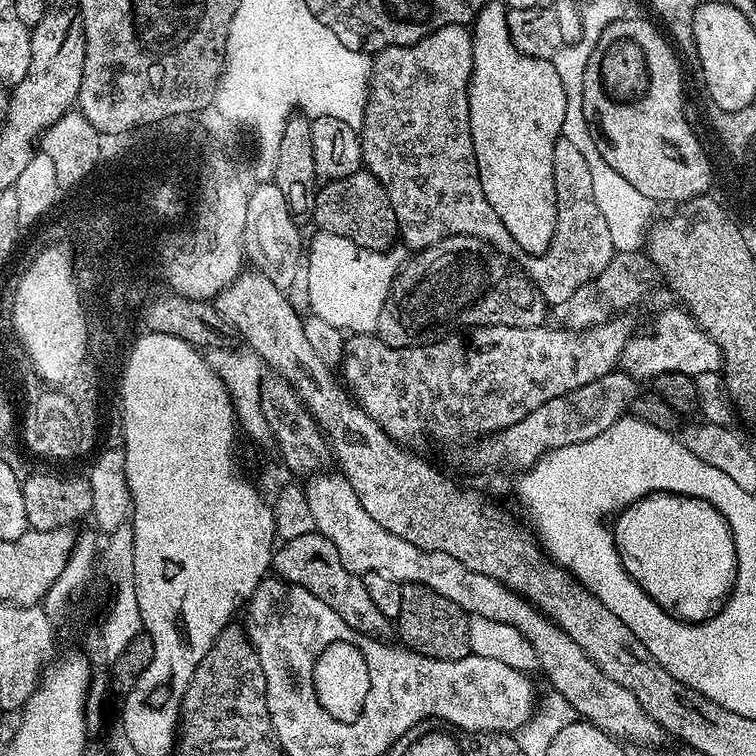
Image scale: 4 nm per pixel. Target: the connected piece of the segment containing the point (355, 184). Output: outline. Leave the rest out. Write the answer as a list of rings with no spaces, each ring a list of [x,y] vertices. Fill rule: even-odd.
[[[367,170],[321,183],[310,220],[317,224],[315,227],[319,231],[350,238],[350,242],[371,252],[391,249],[392,243],[398,240],[398,225],[390,198],[378,178],[374,178],[374,174]]]

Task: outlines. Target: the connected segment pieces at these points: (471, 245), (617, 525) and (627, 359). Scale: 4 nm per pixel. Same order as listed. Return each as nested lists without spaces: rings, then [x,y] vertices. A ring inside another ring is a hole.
[[[447,236],[428,248],[419,249],[413,256],[416,257],[409,264],[407,261],[396,273],[392,288],[382,306],[382,314],[378,314],[375,335],[382,342],[386,342],[386,346],[409,348],[415,344],[428,344],[432,340],[441,339],[453,330],[471,330],[495,324],[515,328],[539,328],[545,323],[544,315],[549,315],[550,305],[544,301],[544,296],[527,275],[478,238]]]
[[[644,492],[644,496],[636,496],[636,500],[628,500],[624,508],[612,508],[612,512],[604,512],[600,516],[600,528],[608,532],[608,540],[612,540],[612,552],[616,552],[616,568],[624,568],[624,576],[652,600],[652,604],[664,604],[664,608],[680,608],[680,616],[724,616],[728,612],[728,600],[732,600],[732,588],[736,584],[728,584],[728,544],[732,544],[732,524],[724,524],[724,540],[716,540],[720,536],[720,520],[708,520],[708,516],[720,516],[720,520],[728,520],[728,512],[720,512],[720,508],[712,508],[708,504],[708,496],[684,496],[684,492]]]
[[[675,307],[658,313],[652,324],[652,332],[645,336],[633,335],[622,350],[619,367],[636,381],[651,381],[663,372],[681,372],[695,378],[698,374],[721,371],[718,346],[696,325],[696,319],[689,316],[683,307]]]

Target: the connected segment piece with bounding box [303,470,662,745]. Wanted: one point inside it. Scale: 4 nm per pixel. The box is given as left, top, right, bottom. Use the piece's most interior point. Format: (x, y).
(364, 546)

